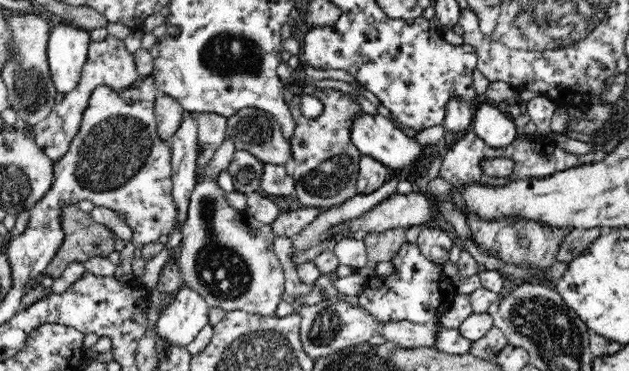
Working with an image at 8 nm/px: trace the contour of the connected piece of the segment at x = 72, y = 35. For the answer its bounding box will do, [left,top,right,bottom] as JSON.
[47,23,89,95]

